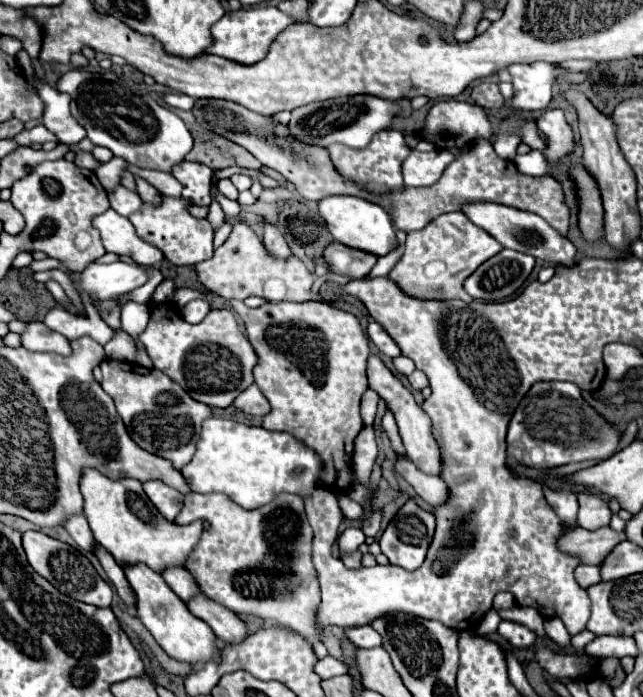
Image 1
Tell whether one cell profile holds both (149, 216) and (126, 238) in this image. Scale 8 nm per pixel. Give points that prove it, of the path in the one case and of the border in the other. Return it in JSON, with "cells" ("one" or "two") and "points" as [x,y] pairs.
{"cells":"two","points":[[129,218],[132,225],[136,228],[136,233],[144,241],[160,249],[165,258]]}

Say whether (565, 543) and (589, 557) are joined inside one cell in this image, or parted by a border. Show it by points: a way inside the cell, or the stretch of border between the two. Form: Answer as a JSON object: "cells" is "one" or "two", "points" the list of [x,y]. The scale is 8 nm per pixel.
{"cells":"one","points":[[577,551]]}

